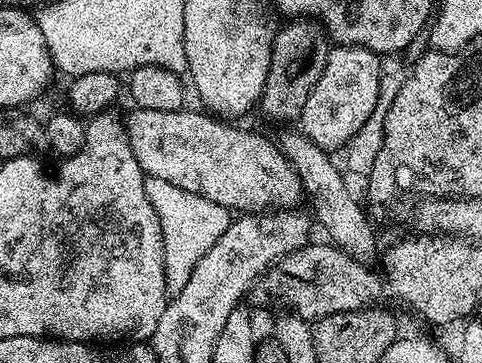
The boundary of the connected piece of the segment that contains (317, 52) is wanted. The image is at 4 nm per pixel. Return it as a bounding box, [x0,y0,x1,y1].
[258,20,330,123]

